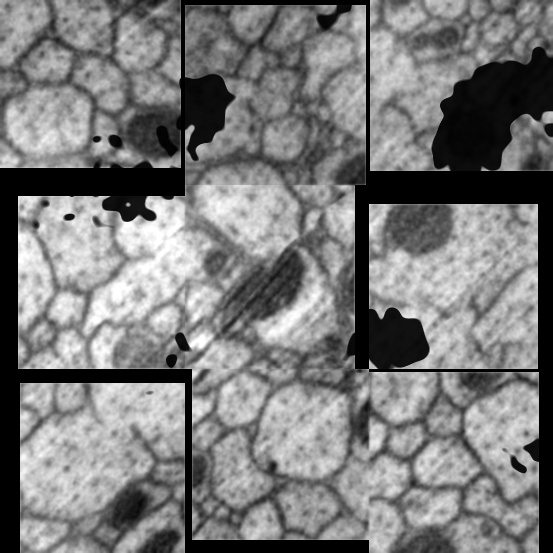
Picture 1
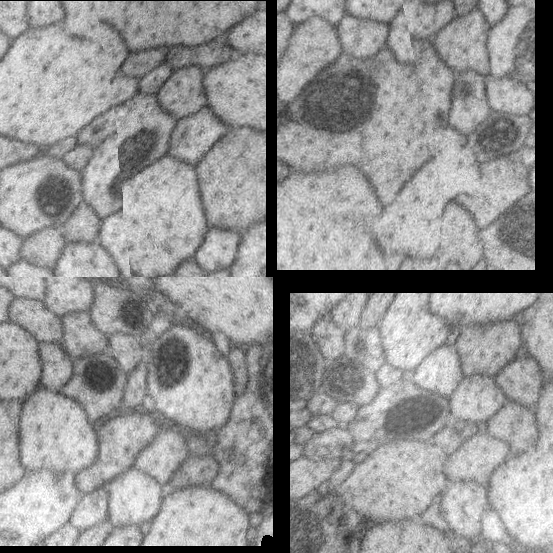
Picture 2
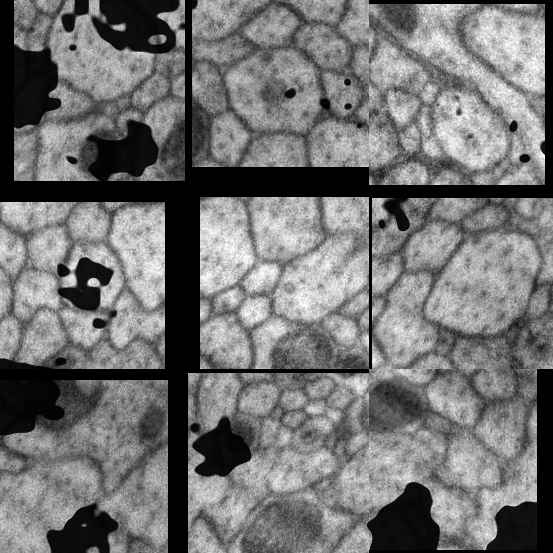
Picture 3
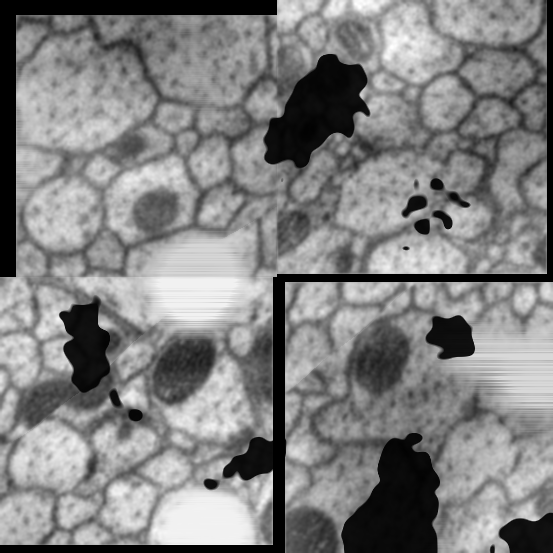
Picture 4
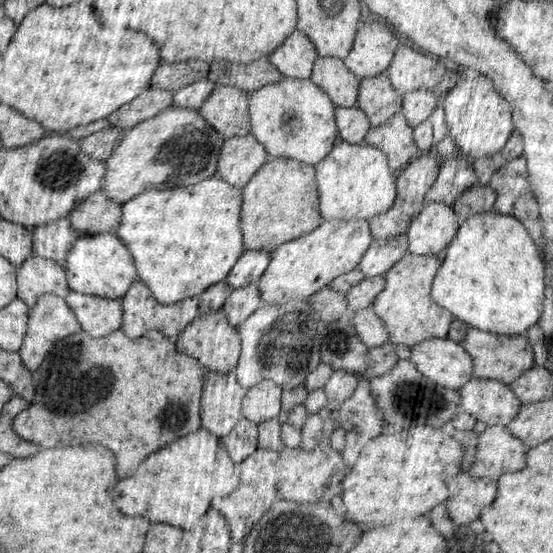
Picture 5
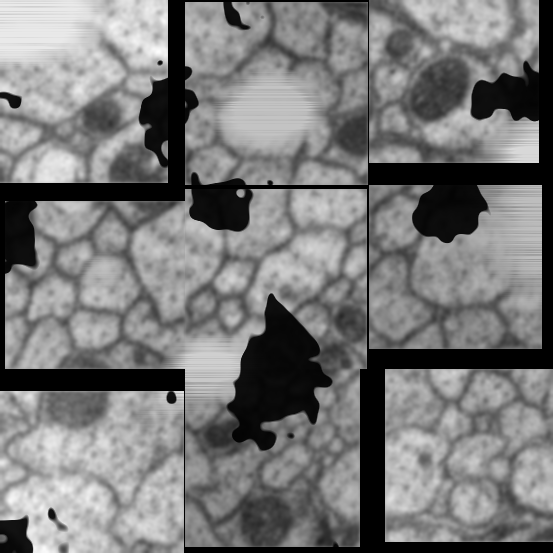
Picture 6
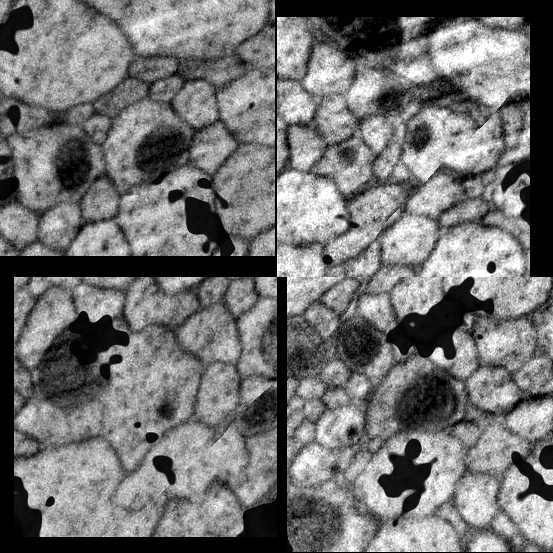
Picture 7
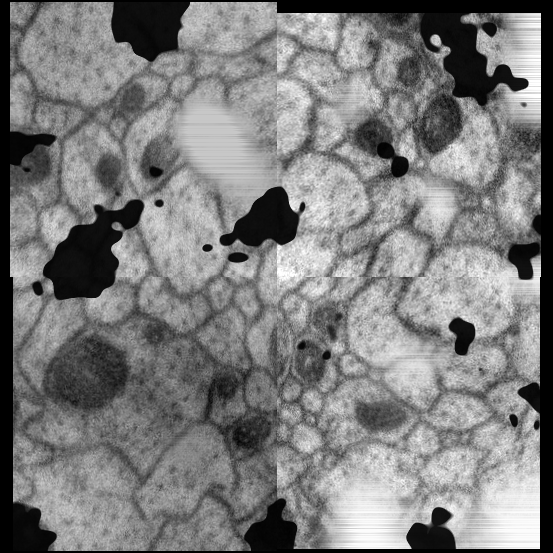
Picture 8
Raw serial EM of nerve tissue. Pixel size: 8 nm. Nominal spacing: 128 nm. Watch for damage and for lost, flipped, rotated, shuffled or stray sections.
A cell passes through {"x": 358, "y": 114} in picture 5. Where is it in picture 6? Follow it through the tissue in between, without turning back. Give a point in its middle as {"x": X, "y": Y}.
{"x": 319, "y": 128}

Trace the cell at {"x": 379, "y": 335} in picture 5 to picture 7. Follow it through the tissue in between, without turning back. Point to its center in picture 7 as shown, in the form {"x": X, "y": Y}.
{"x": 377, "y": 310}

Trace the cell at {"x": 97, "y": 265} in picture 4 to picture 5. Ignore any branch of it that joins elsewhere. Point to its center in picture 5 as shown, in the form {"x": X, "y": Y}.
{"x": 97, "y": 214}

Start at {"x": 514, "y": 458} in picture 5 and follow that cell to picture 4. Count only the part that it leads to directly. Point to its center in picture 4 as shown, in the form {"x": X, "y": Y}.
{"x": 465, "y": 169}

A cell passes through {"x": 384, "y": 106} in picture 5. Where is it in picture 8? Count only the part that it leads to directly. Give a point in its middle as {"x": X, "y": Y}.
{"x": 362, "y": 92}

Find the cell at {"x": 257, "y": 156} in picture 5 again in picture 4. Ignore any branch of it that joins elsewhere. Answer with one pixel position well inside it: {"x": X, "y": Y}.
{"x": 217, "y": 207}

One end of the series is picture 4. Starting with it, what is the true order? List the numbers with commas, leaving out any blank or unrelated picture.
4, 1, 6, 8, 2, 7, 3, 5

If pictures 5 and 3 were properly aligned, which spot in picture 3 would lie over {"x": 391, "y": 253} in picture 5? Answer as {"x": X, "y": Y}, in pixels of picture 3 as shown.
{"x": 390, "y": 273}

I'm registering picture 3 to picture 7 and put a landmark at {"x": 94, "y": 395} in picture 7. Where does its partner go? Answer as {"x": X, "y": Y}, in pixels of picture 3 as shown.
{"x": 82, "y": 414}

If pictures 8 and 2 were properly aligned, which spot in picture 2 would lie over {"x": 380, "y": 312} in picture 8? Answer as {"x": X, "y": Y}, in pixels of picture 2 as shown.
{"x": 413, "y": 317}

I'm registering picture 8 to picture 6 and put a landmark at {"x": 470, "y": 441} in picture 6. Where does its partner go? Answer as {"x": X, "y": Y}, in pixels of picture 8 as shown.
{"x": 438, "y": 456}

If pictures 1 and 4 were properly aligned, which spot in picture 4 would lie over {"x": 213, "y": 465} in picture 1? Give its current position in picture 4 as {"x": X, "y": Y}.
{"x": 383, "y": 37}

